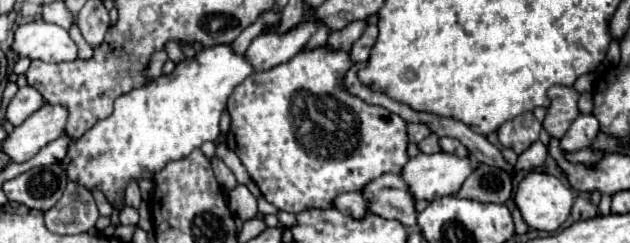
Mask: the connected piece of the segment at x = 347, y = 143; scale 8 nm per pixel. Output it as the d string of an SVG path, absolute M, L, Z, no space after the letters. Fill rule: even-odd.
M316 47L312 51L306 51L302 49L300 53L296 53L296 57L292 57L288 63L282 63L282 65L276 65L268 71L256 71L252 73L248 79L244 79L230 95L228 99L228 113L230 113L230 131L226 135L226 145L240 157L242 165L246 167L246 171L250 173L252 181L260 187L264 199L268 203L272 203L276 209L280 211L288 211L288 213L302 213L302 211L308 211L308 209L330 209L334 207L334 199L340 195L340 193L348 193L348 191L362 191L364 185L368 185L368 181L374 181L376 177L384 175L384 173L396 173L400 175L404 165L410 161L410 155L408 155L408 131L406 131L406 121L400 119L396 113L390 113L386 111L384 107L376 107L376 105L370 105L358 97L354 97L352 93L348 93L348 89L344 89L344 73L354 65L354 61L350 59L350 53L348 51L334 51L330 47Z

